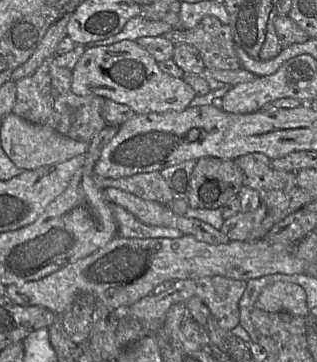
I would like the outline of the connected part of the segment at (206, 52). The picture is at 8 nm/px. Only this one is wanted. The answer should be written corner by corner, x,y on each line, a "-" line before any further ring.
214,16
204,17
192,29
174,29
162,36
174,45
192,45
201,54
206,69
235,71
242,68
231,27

